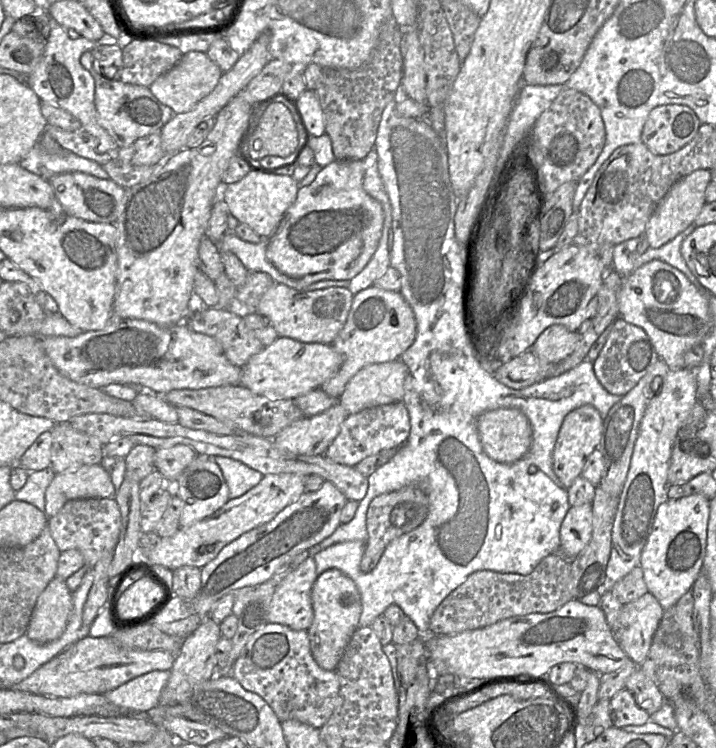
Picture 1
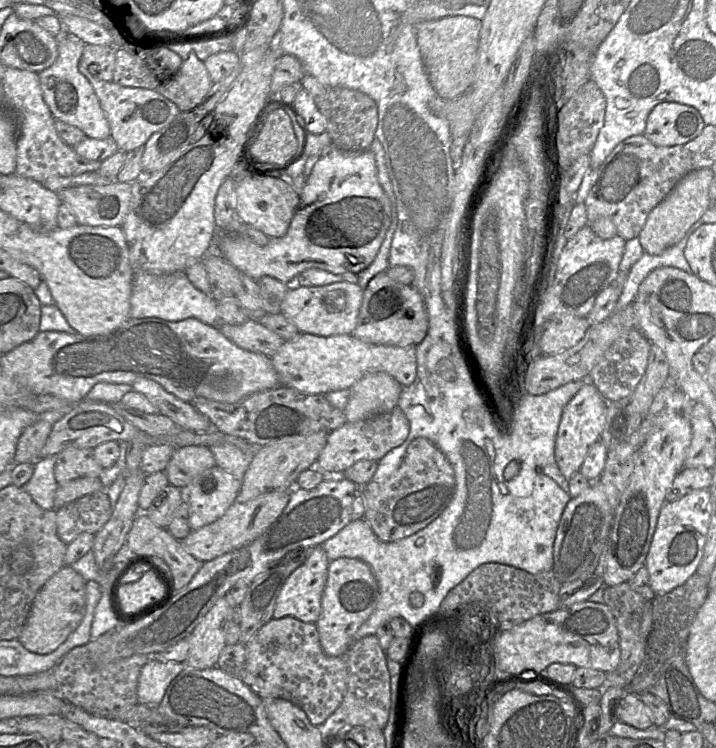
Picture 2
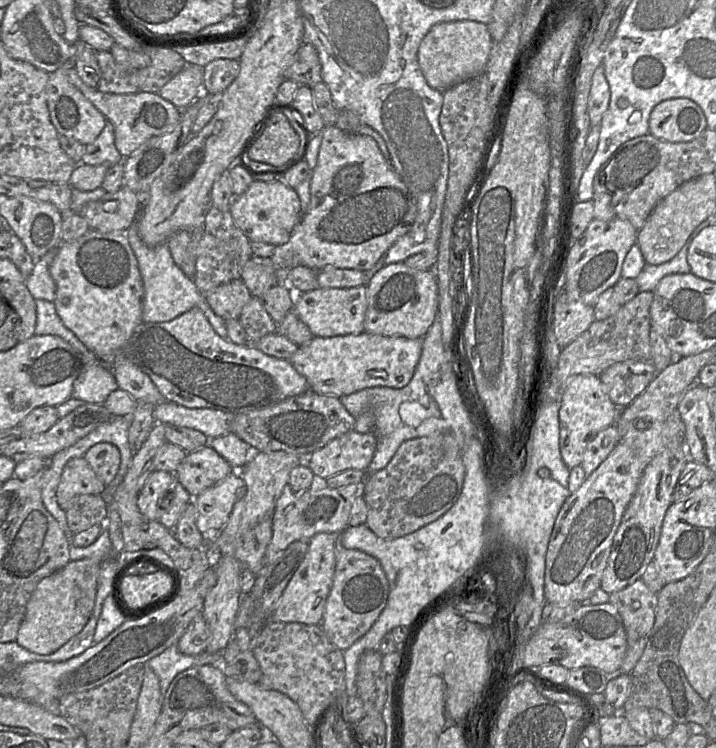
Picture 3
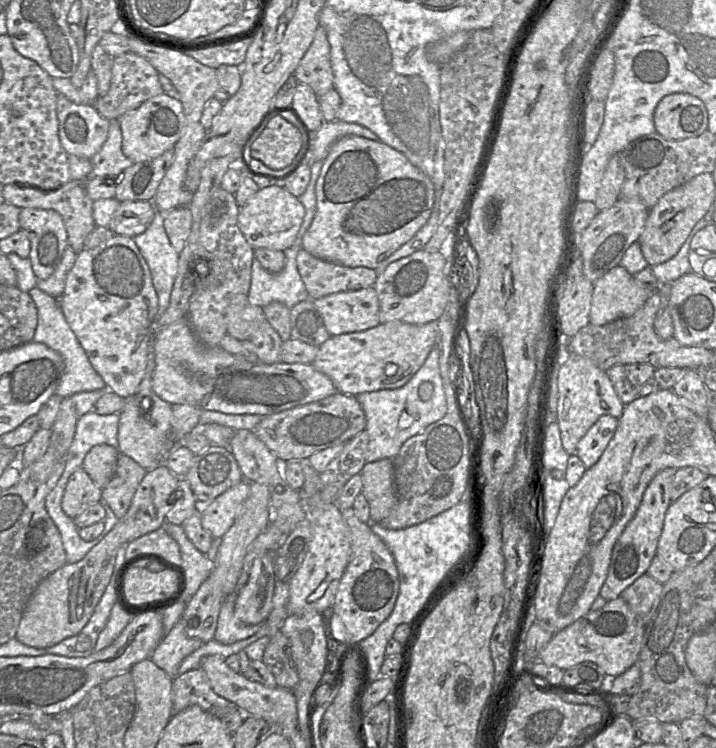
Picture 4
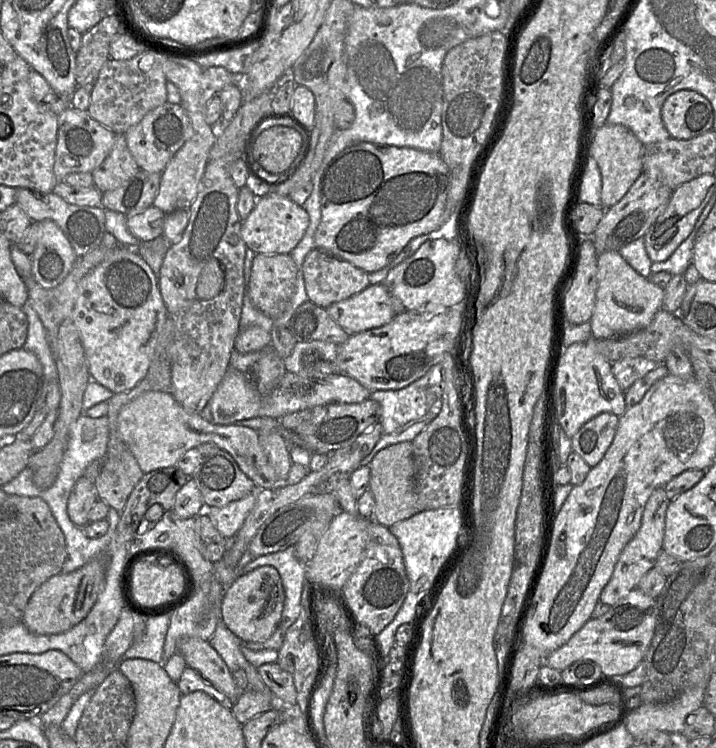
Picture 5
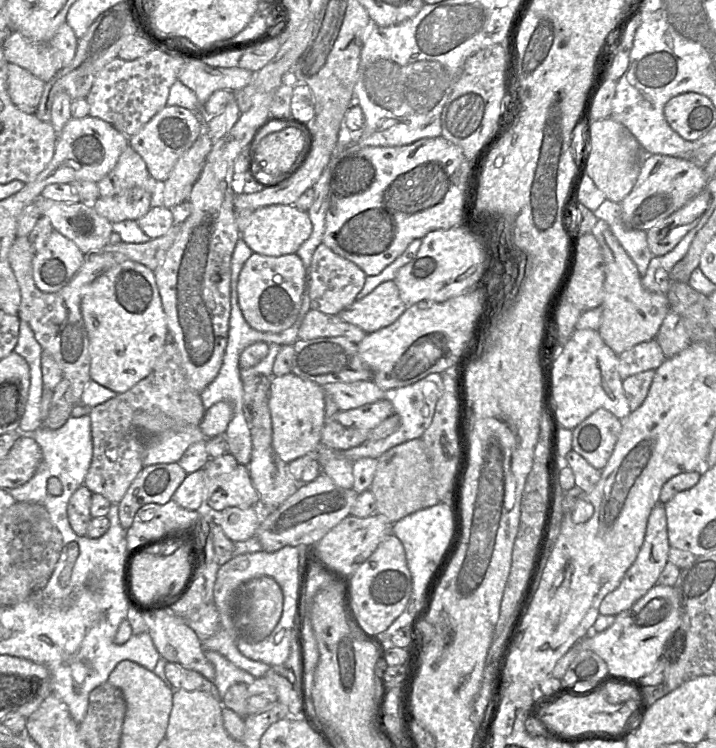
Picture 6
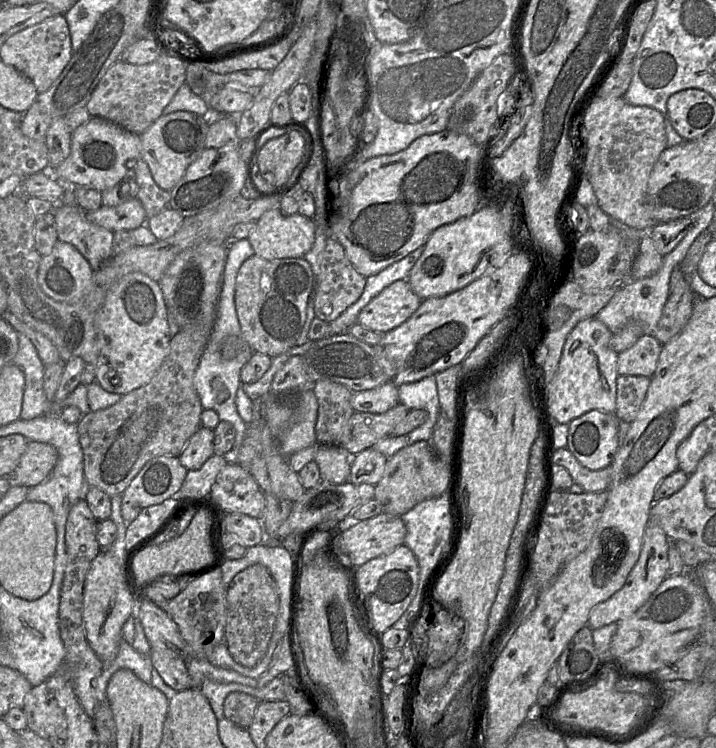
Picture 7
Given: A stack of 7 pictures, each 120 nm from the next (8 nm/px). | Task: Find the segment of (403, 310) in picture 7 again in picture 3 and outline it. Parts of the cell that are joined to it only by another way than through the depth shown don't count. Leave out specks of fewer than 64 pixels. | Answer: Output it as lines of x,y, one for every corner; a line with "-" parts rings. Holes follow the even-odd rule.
317,288
304,292
293,306
293,310
306,324
314,337
334,337
340,335
360,334
364,331
367,309
367,288

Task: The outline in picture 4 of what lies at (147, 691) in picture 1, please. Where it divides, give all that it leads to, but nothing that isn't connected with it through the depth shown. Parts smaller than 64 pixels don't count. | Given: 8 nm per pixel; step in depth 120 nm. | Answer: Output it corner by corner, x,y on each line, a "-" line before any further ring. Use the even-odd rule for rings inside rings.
179,619
172,629
164,635
150,659
162,669
171,679
178,676
178,668
181,662
203,643
199,639
186,635
182,620

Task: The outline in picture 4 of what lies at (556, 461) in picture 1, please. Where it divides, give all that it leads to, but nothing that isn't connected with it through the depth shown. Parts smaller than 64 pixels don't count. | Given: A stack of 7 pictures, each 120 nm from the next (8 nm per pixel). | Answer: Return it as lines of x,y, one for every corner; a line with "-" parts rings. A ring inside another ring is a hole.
564,355
558,373
558,391
557,422
560,428
563,448
569,455
575,454
578,442
599,417
610,415
620,418
625,408
625,405
618,397
606,371
601,370
586,357

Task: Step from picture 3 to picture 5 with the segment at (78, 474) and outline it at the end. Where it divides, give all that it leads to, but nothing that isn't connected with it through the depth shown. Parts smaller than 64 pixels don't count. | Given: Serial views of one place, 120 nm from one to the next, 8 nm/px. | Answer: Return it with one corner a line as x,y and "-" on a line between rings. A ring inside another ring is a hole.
85,476
79,478
70,492
67,504
72,523
80,528
88,524
88,514
98,499
94,483

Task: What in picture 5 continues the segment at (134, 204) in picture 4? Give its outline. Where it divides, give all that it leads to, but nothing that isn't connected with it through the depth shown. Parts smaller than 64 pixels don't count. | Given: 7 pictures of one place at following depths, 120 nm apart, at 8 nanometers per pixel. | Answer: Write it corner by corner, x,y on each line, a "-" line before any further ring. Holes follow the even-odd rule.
152,205
141,213
127,216
127,227
141,242
147,242
163,235
165,218
166,214

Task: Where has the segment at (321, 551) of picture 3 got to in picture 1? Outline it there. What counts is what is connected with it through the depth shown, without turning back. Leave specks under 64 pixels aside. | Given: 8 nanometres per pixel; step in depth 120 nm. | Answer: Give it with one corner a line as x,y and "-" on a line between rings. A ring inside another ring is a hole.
313,556
291,571
275,590
267,613
268,623
308,630
314,612
311,591
318,578

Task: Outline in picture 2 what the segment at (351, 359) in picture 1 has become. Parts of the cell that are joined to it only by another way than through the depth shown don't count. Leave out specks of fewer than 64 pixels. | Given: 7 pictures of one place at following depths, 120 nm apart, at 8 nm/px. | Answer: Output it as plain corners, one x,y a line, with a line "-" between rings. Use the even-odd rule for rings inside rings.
390,268
381,272
363,289
357,325
353,336
375,345
417,346
426,337
429,329
429,310
423,295
412,285
404,285
392,274

